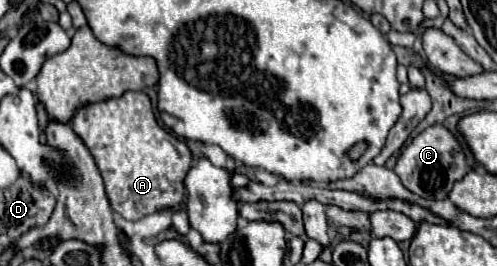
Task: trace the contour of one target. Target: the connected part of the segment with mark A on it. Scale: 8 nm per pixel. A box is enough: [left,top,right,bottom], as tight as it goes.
[71,91,191,221]

